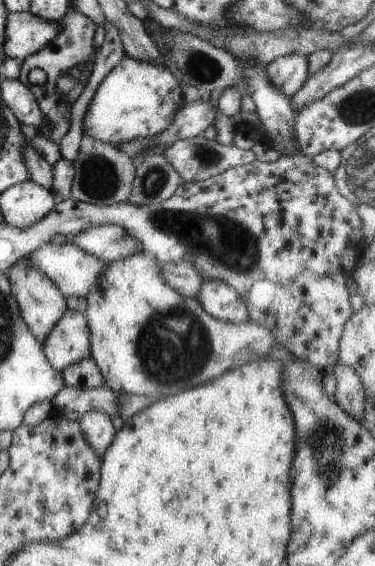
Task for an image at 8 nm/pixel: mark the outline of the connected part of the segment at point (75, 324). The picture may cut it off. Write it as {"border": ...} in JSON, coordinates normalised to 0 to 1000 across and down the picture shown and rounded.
{"border":[[[176,546],[112,604],[125,640],[160,655],[240,625],[237,585],[224,557]]]}

